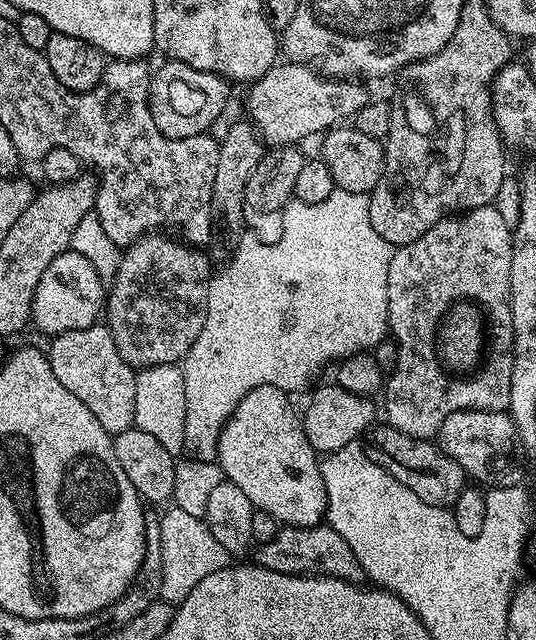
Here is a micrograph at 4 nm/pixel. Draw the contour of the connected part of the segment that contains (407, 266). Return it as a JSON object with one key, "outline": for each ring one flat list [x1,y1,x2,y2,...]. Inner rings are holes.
{"outline":[[488,205,488,206,486,206,486,207,475,207,475,208,473,208,473,209,472,209,472,211,464,211,464,212,462,212,462,213,456,213,456,214,454,214,454,215,452,215,452,216,450,216,450,217,448,217,448,218,445,218,445,219,442,219,442,220,441,220,441,221,437,221,437,225,433,225,433,229,429,229,429,230,428,230,428,231,426,231,426,232,425,232,425,233,421,233,421,237,417,237,417,241,409,241,409,245,405,245,405,246,404,246,404,247,396,247,396,248,394,248,394,250,392,250,392,252,391,252,391,260,390,260,390,261,389,261,389,285,388,285,388,286,387,286,387,325,388,325,388,328,389,328,389,335,390,335,390,338,391,338,391,339,392,339,392,340,393,340,393,342,394,342,394,345,395,345,395,348,396,348,396,359,395,359,395,364,394,364,394,366,393,366,393,367,391,367,391,368,390,368,390,371,389,371,389,374,388,374,388,375,387,375,387,376,386,376,386,379,385,379,385,392,386,392,386,391,387,391,387,396,385,396,385,397,384,397,384,399,383,399,383,407,384,407,384,409,385,409,385,410,387,410,387,419,386,419,386,422,387,422,387,423,388,423,388,424,390,424,390,426,393,426,393,427,396,427,396,428,397,428,397,429,398,429,398,430,399,430,399,431,400,431,400,432,401,432,401,433,405,433,405,434,406,434,406,435,409,435,409,436,411,436,411,437,413,437,413,438,414,438,414,439,430,439,430,440,434,440,434,439,435,439,435,438,436,438,436,436,438,436,438,433,439,433,439,427,440,427,440,426,441,426,441,424,443,424,443,422,444,422,444,421,445,421,445,417,449,417,449,413,453,413,453,412,454,412,454,411,464,411,464,410,465,410,465,409,481,409,481,410,482,410,482,411,506,411,506,409,507,409,507,406,508,406,508,405,509,405,509,388,510,388,510,386,511,386,511,382,512,382,512,381,513,381,513,353,512,353,512,352,511,352,511,350,512,350,512,349,513,349,513,317,512,317,512,316,511,316,511,302,510,302,510,301,509,301,509,265,510,265,510,264,511,264,511,258,512,258,512,257,513,257,513,249,512,249,512,248,511,248,511,232,512,232,512,230,513,230,513,227,512,227,512,224,511,224,511,223,510,223,510,222,509,222,509,219,506,219,506,217,505,217,505,216,503,216,503,215,502,215,502,213,501,213,501,212,499,212,499,211,498,211,498,209,497,209,497,208,498,208,498,206,495,206,495,205],[460,301,470,301,470,302,471,302,471,303,472,303,472,304,475,304,475,305,478,305,478,306,479,306,479,307,480,307,480,308,482,308,482,310,483,310,483,311,484,311,484,312,485,312,485,319,486,319,486,322,487,322,487,323,488,323,488,324,489,324,489,350,488,350,488,351,487,351,487,352,486,352,486,355,485,355,485,362,484,362,484,363,483,363,483,364,482,364,482,366,480,366,480,367,479,367,479,368,478,368,478,371,477,371,477,374,476,374,476,375,475,375,475,376,474,376,474,377,452,377,452,376,451,376,451,375,450,375,450,374,448,374,448,372,447,372,447,371,446,371,446,370,445,370,445,368,444,368,444,366,443,366,443,364,442,364,442,363,440,363,440,362,439,362,439,357,438,357,438,354,437,354,437,351,436,351,436,347,437,347,437,332,438,332,438,329,439,329,439,324,440,324,440,323,442,323,442,322,443,322,443,317,444,317,444,315,446,315,446,314,447,314,447,312,448,312,448,311,450,311,450,310,451,310,451,308,452,308,452,306,453,306,453,305,454,305,454,304,456,304,456,303,458,303,458,302,460,302]]}

